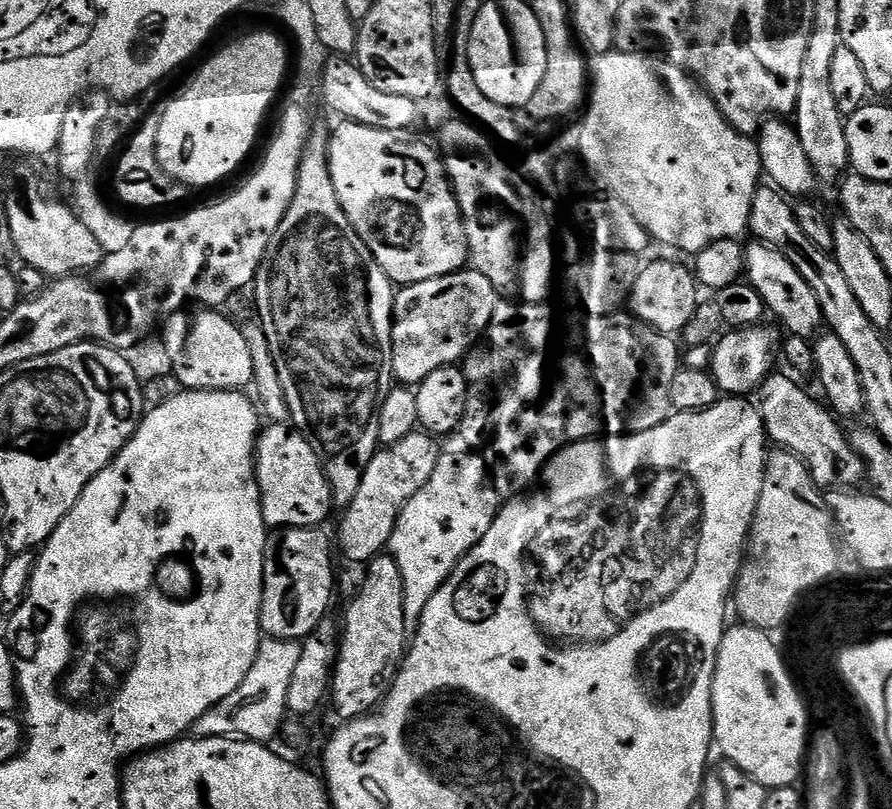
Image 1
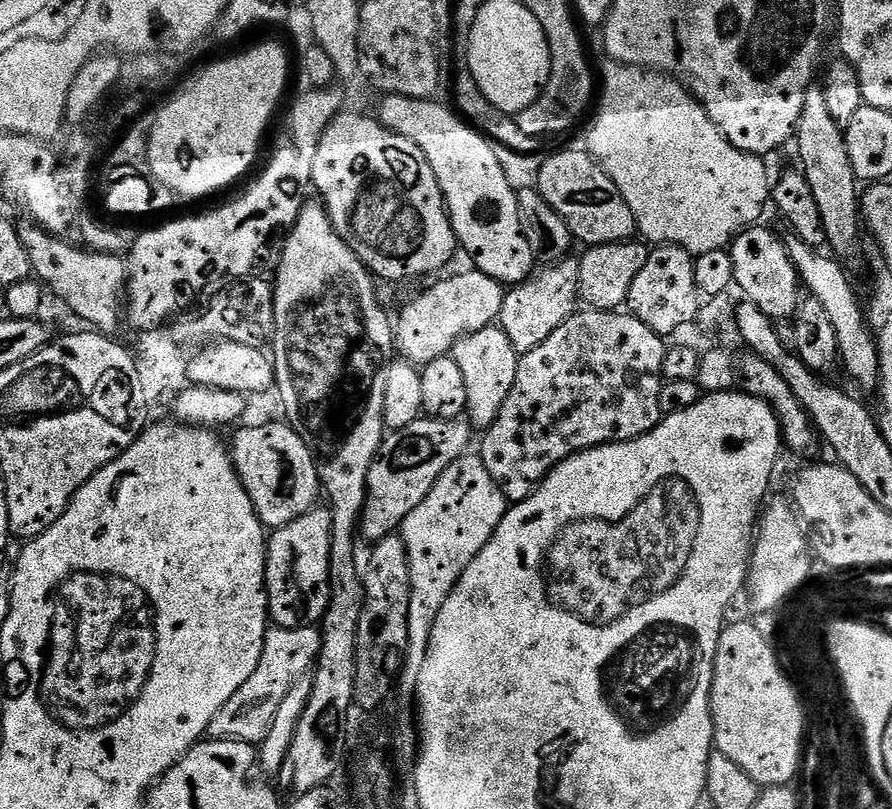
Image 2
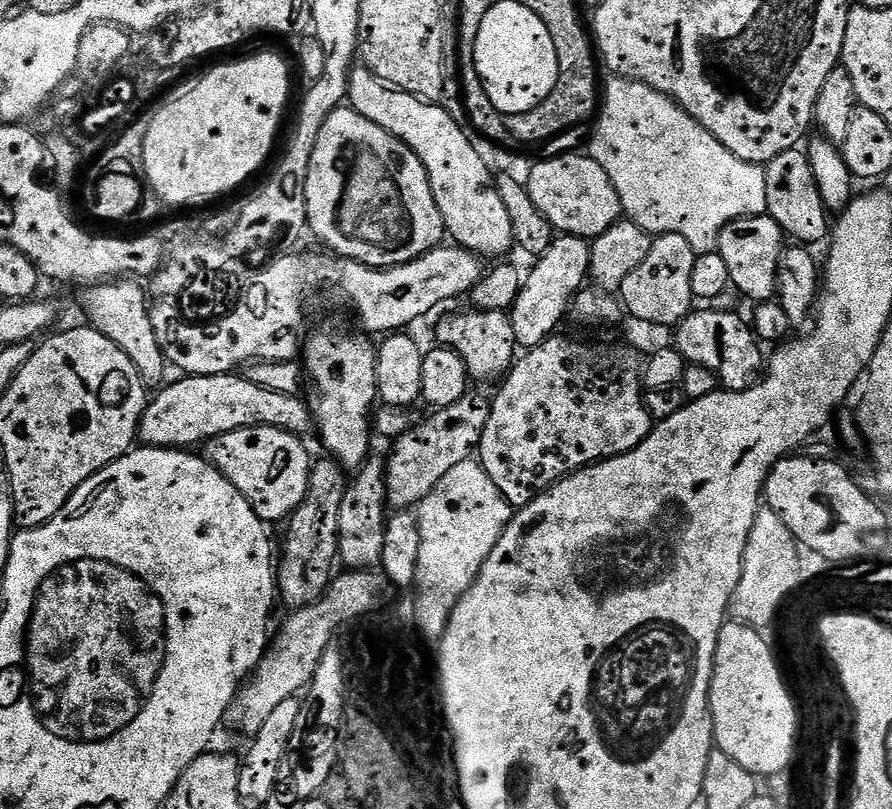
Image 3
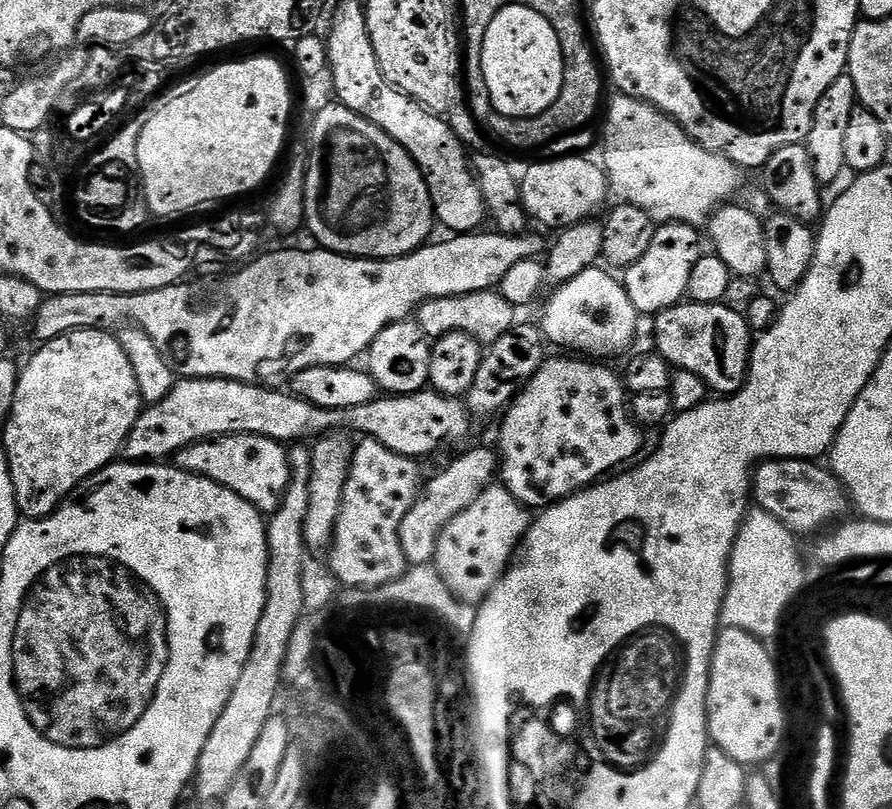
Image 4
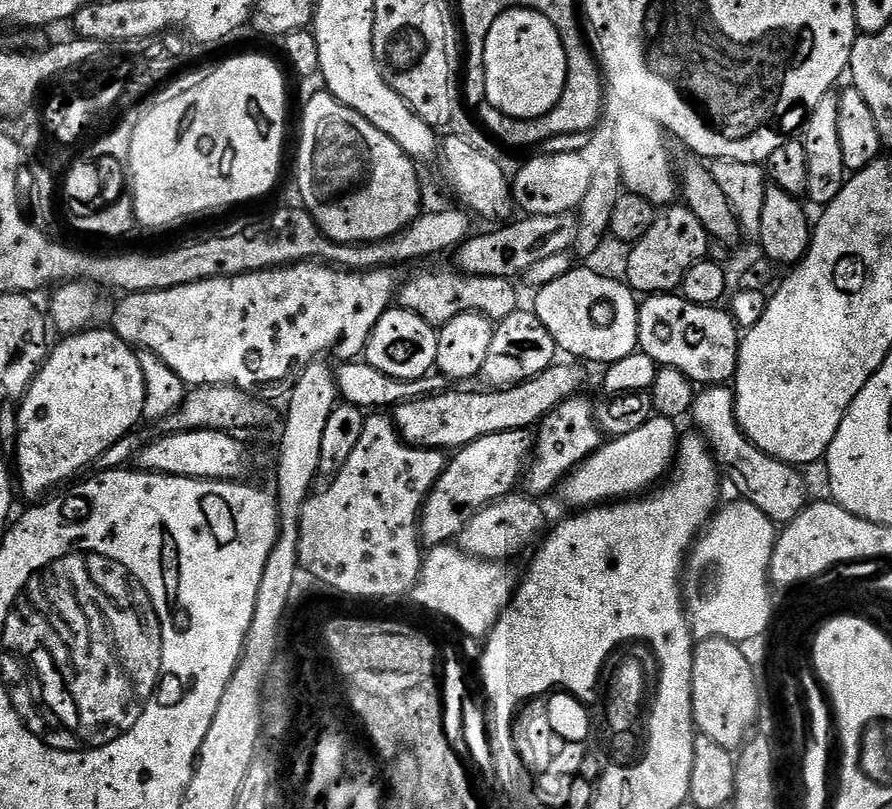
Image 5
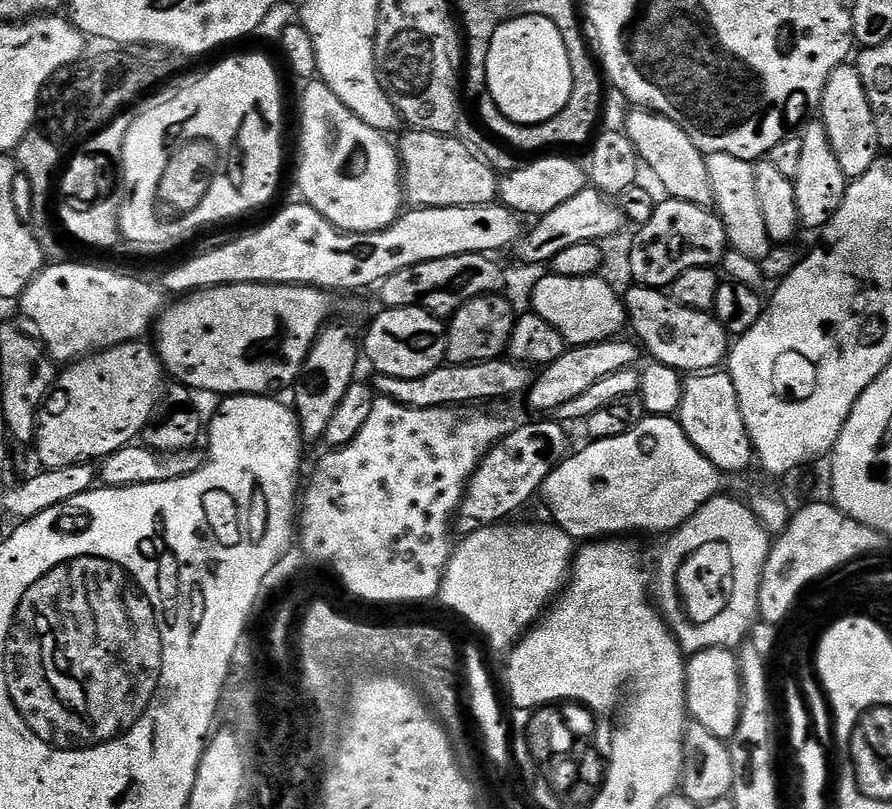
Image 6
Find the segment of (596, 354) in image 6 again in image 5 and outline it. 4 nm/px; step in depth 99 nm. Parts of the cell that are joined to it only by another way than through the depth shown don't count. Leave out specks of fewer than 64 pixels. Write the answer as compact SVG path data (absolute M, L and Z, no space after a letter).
M558 362L526 383L508 389L484 392L439 391L426 399L411 400L393 409L393 423L406 443L416 448L459 450L480 437L494 433L523 431L537 425L562 401L577 395L584 384L579 363Z

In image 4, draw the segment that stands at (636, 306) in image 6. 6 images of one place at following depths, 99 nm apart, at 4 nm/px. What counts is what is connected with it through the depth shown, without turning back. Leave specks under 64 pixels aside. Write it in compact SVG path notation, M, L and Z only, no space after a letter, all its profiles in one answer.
M681 302L664 312L655 313L655 351L673 369L698 374L716 394L731 394L743 388L748 375L748 361L752 358L754 333L748 321L735 307L719 304Z

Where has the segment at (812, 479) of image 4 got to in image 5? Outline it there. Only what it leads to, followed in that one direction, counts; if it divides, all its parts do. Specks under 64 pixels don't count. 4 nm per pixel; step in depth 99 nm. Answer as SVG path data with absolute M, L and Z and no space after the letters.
M708 386L697 395L692 404L690 420L697 424L699 435L704 437L719 471L737 488L743 499L758 506L777 525L791 522L806 507L804 480L797 469L783 460L768 456L757 444L752 443L736 420L736 394L728 386Z

